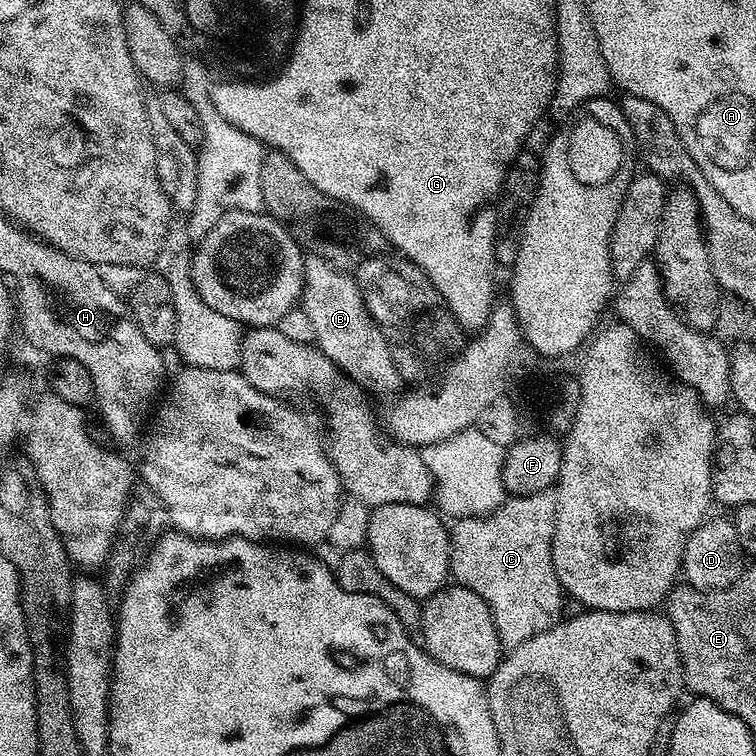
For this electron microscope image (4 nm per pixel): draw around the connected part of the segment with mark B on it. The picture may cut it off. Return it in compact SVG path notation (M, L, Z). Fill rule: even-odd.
M305 255L302 307L306 318L310 318L314 325L316 347L336 364L349 381L355 382L361 389L370 388L374 392L395 393L395 388L401 387L394 358L390 358L390 346L368 312L360 287L347 271L330 266L330 262L321 256Z

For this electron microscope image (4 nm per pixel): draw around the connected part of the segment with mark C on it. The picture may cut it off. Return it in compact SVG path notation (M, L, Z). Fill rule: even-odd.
M556 493L509 495L488 516L458 520L450 528L448 566L459 587L474 590L490 610L501 649L522 646L534 634L560 623L566 593L560 587L552 561L556 521Z

